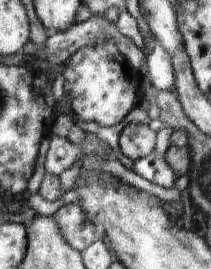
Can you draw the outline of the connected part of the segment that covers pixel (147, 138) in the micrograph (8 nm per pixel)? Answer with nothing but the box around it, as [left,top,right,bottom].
[119,123,156,161]

